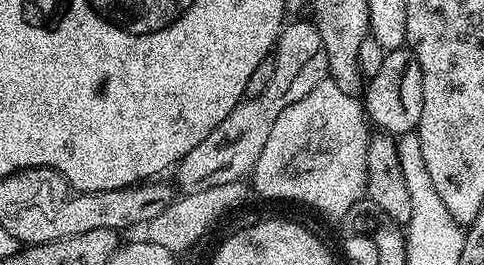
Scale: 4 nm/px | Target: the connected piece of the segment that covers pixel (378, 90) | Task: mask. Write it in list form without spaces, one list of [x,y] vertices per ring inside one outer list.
[[[408,48],[390,50],[374,78],[368,79],[363,90],[365,117],[378,131],[394,136],[412,134],[423,112],[423,72],[419,60]]]

